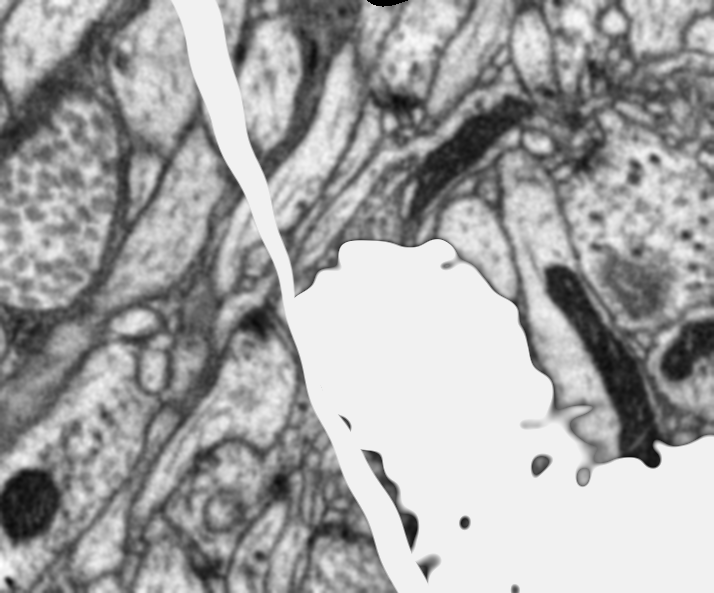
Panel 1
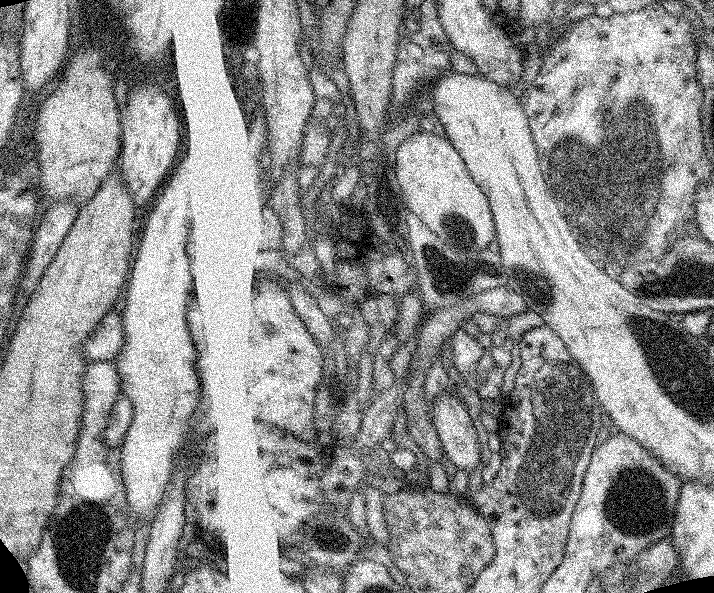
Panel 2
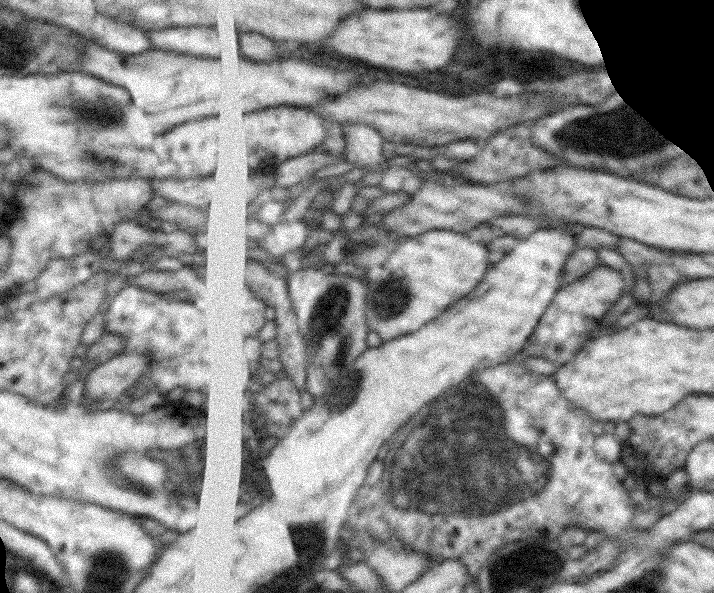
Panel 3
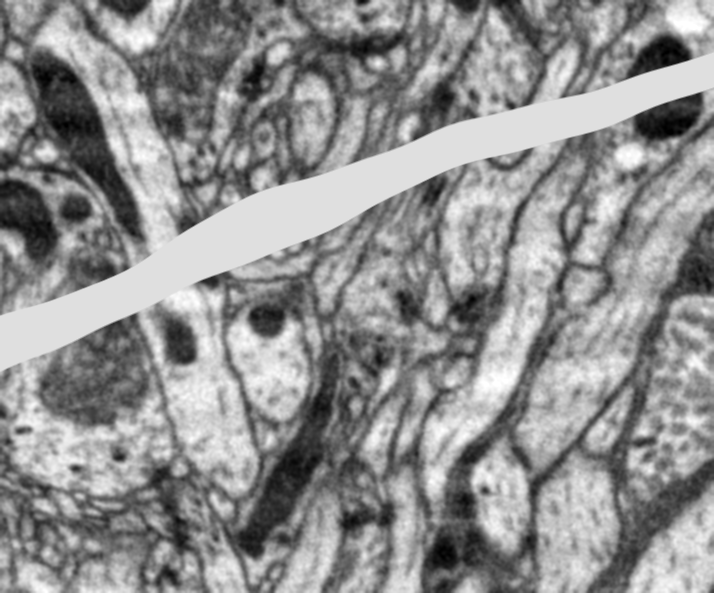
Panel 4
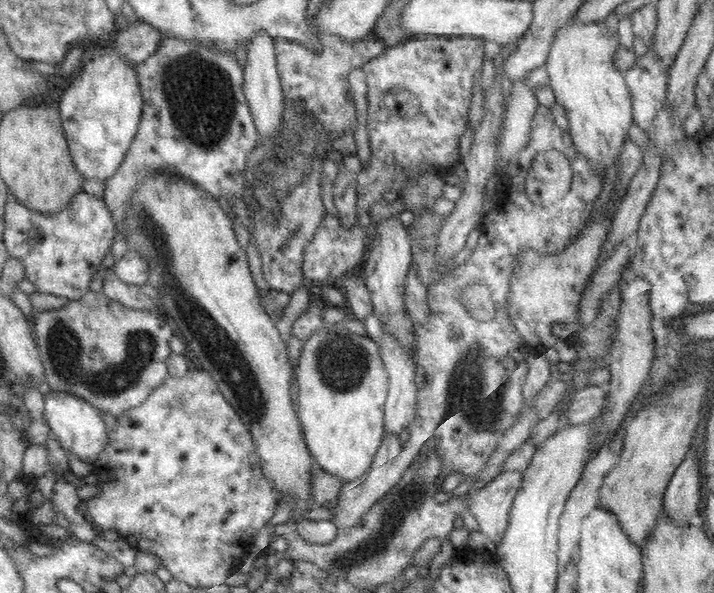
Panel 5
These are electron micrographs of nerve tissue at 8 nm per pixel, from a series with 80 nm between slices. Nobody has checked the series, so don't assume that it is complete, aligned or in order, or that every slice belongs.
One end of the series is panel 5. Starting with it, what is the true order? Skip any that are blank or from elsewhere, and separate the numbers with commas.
5, 1, 4, 2, 3

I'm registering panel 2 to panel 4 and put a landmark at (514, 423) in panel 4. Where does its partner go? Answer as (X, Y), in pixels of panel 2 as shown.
(142, 198)

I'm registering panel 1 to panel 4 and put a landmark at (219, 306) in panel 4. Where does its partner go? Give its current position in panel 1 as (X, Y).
(526, 313)

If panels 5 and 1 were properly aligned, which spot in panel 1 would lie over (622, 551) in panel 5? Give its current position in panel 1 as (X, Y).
(254, 87)

